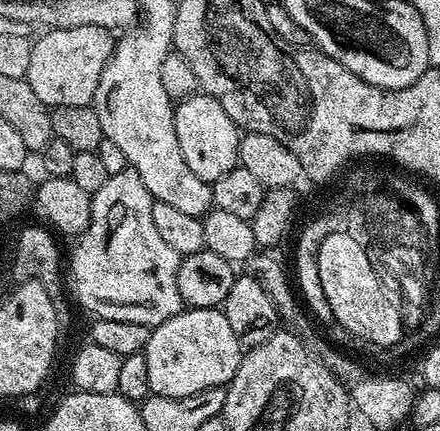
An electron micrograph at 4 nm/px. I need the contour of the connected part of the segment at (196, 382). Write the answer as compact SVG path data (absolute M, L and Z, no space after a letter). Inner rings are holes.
M182 309L163 324L152 327L145 345L151 391L159 396L195 396L207 388L228 386L241 363L243 347L231 329L224 309Z

